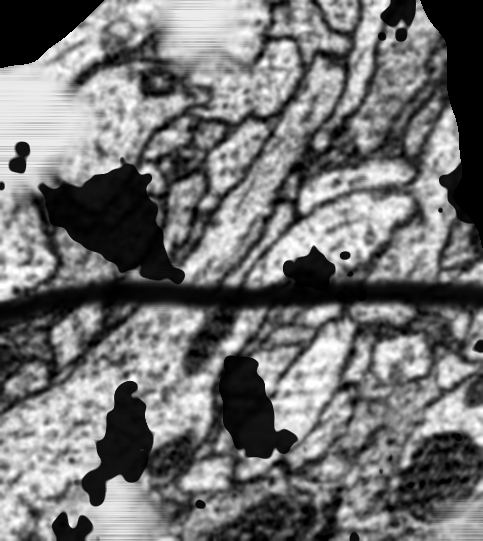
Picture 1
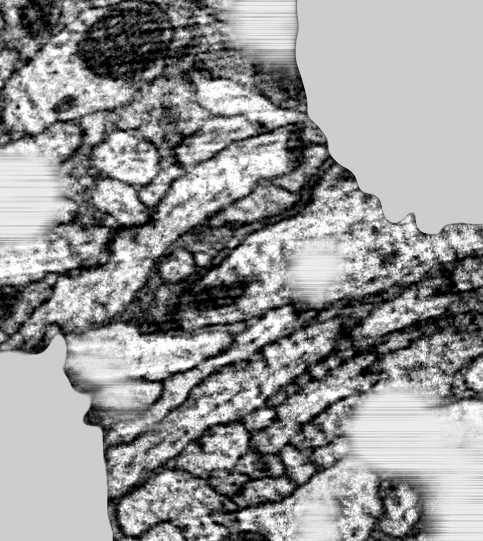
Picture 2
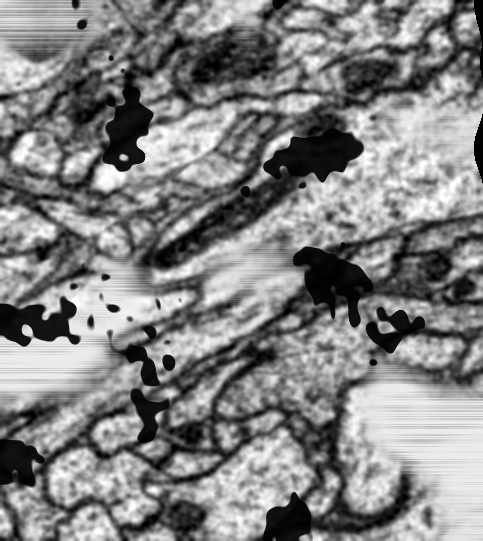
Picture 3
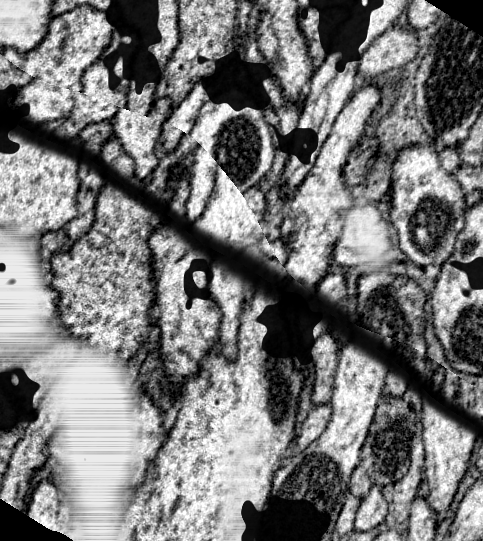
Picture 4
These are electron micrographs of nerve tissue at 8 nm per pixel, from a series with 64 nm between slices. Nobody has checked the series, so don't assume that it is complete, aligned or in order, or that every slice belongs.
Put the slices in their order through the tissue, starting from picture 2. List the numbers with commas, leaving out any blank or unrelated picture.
2, 1, 3, 4

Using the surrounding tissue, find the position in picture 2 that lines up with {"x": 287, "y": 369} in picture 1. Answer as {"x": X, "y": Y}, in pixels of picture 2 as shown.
{"x": 241, "y": 198}

